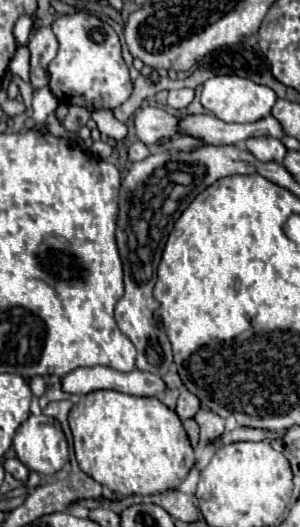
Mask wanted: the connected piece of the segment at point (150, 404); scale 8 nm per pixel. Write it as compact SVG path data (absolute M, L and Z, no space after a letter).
M95 390L71 408L69 426L79 468L119 496L155 496L175 490L195 466L193 446L179 416L159 398Z

